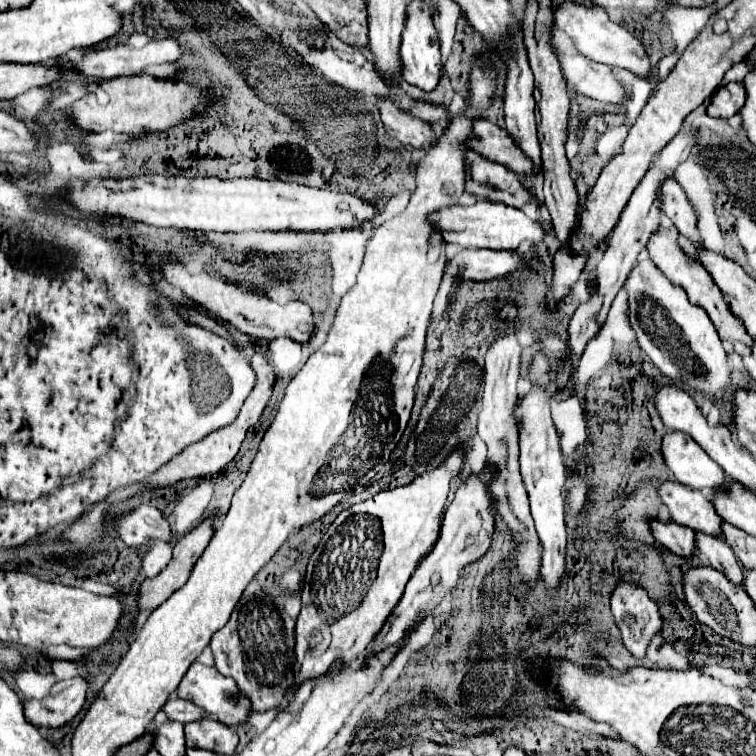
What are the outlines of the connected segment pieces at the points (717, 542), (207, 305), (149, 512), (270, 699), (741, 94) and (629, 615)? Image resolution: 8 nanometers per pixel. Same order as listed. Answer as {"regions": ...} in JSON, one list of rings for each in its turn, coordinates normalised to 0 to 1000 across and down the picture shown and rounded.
{"regions":[[[[922,706],[922,728],[930,738],[935,738],[938,749],[943,749],[959,765],[972,770],[972,775],[983,772],[983,765],[985,765],[983,751],[978,749],[978,741],[972,738],[962,717],[954,717],[954,712],[943,712],[935,706]]],[[[229,347],[229,349],[218,349],[213,360],[200,360],[202,373],[208,370],[221,370],[226,378],[242,384],[242,389],[247,389],[247,394],[263,399],[266,407],[271,407],[274,413],[292,418],[298,426],[308,429],[313,437],[345,447],[345,450],[364,450],[372,444],[382,444],[390,447],[393,452],[406,452],[417,426],[414,426],[414,410],[411,405],[401,402],[401,399],[382,399],[382,402],[366,402],[358,394],[353,394],[351,389],[335,389],[335,386],[324,386],[316,378],[306,378],[298,376],[276,362],[250,362],[245,357],[242,349]]],[[[189,667],[181,675],[165,680],[155,690],[155,704],[168,722],[194,722],[200,714],[226,720],[229,701],[216,677],[205,669]]],[[[329,775],[321,783],[306,820],[282,839],[279,857],[287,886],[316,905],[319,915],[332,923],[335,942],[369,934],[390,905],[390,820],[351,778]]],[[[978,108],[951,114],[940,138],[935,140],[935,151],[943,156],[967,156],[983,143],[985,127],[988,124],[983,119],[983,111],[978,111]]],[[[821,767],[811,783],[808,807],[829,860],[840,870],[853,870],[864,841],[877,833],[877,817],[869,799],[851,778]]]]}

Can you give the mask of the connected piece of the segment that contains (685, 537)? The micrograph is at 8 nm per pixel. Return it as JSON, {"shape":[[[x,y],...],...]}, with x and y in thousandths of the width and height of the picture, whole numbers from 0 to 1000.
{"shape":[[[861,690],[864,709],[890,733],[901,738],[914,738],[919,728],[919,704],[909,696],[898,696],[893,690]]]}

